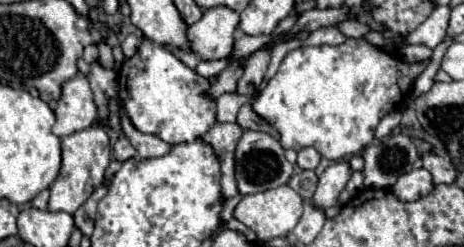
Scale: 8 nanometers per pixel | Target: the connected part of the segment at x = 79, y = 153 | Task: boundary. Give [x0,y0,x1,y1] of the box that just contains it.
[49,127,111,213]

